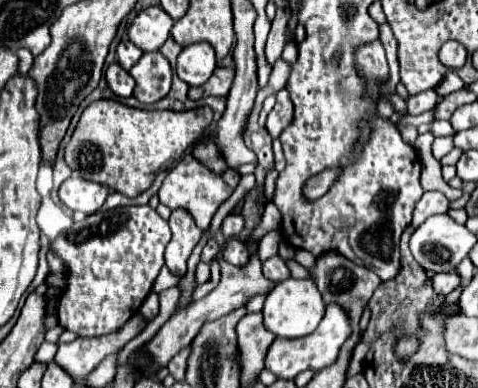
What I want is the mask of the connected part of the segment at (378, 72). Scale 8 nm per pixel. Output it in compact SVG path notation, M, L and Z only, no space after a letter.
M380 41L360 47L360 51L356 51L356 63L362 69L362 75L372 83L380 83L390 77L384 47Z

